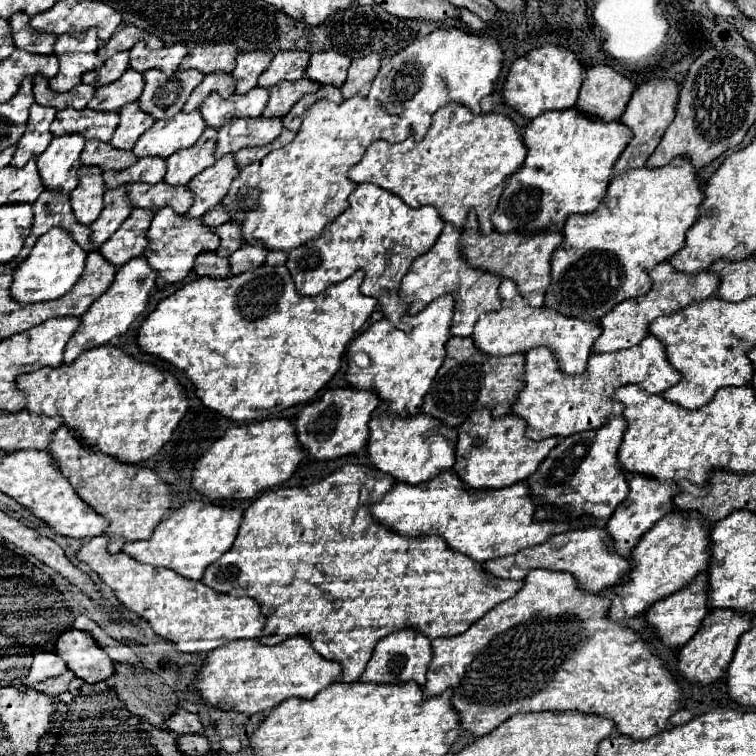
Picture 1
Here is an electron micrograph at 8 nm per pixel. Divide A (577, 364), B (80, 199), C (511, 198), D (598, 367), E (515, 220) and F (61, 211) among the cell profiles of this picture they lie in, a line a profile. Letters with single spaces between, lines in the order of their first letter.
A
B
C E
D
F

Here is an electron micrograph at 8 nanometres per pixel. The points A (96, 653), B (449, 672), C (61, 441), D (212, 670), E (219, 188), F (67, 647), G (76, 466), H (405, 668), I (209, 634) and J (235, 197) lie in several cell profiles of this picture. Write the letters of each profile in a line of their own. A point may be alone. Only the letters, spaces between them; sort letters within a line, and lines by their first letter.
A F
B
C G
D
E
H
I
J

